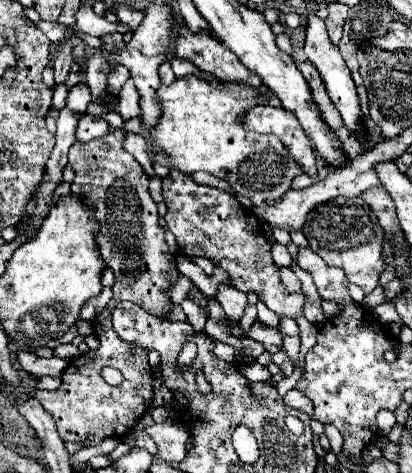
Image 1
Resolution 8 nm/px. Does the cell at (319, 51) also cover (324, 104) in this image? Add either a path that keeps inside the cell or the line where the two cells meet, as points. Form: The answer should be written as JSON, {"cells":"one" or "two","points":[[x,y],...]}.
{"cells":"two","points":[[305,59],[310,61],[319,71],[327,94],[335,108],[339,111],[339,114],[341,114],[344,125]]}

